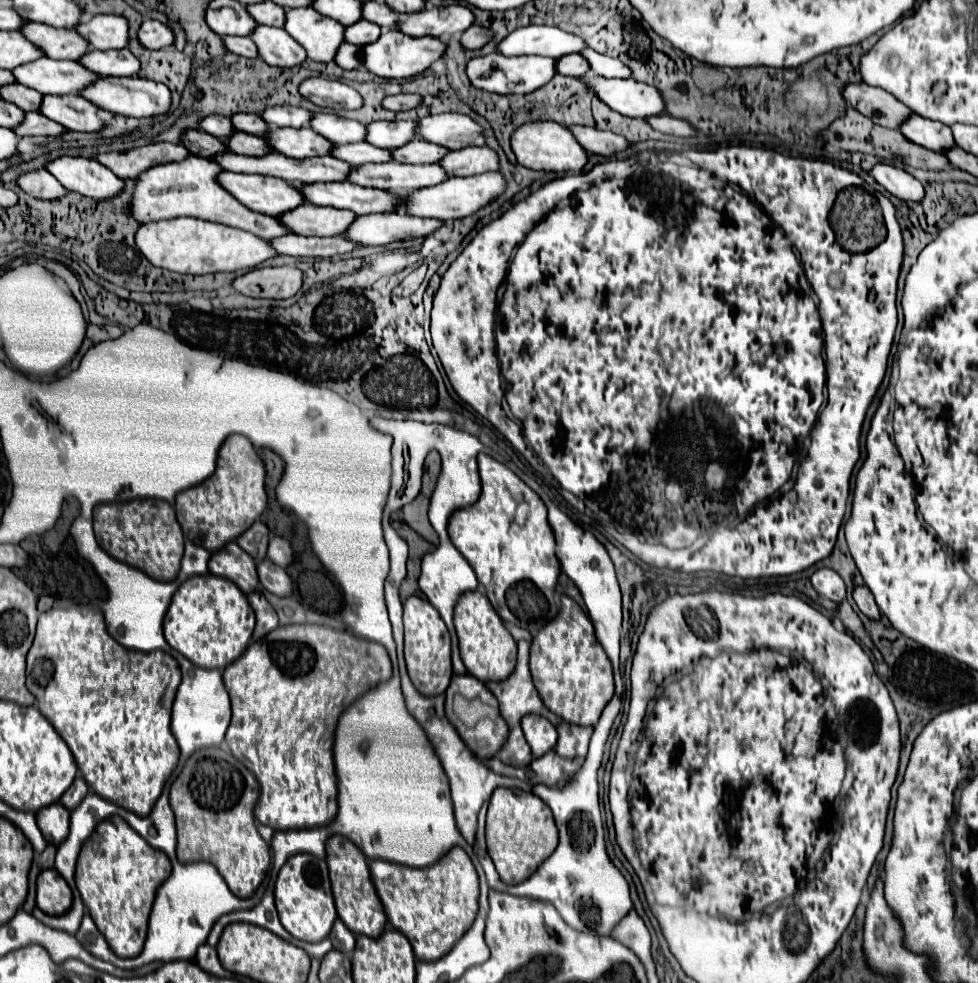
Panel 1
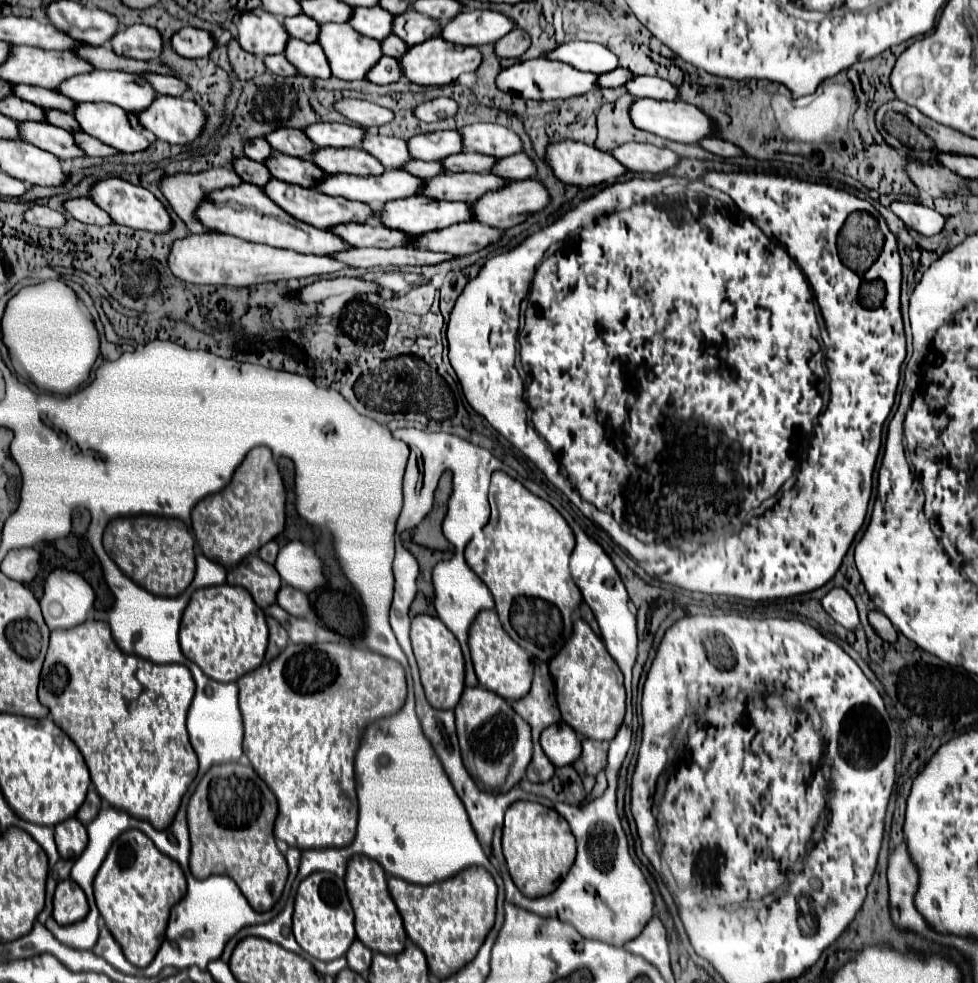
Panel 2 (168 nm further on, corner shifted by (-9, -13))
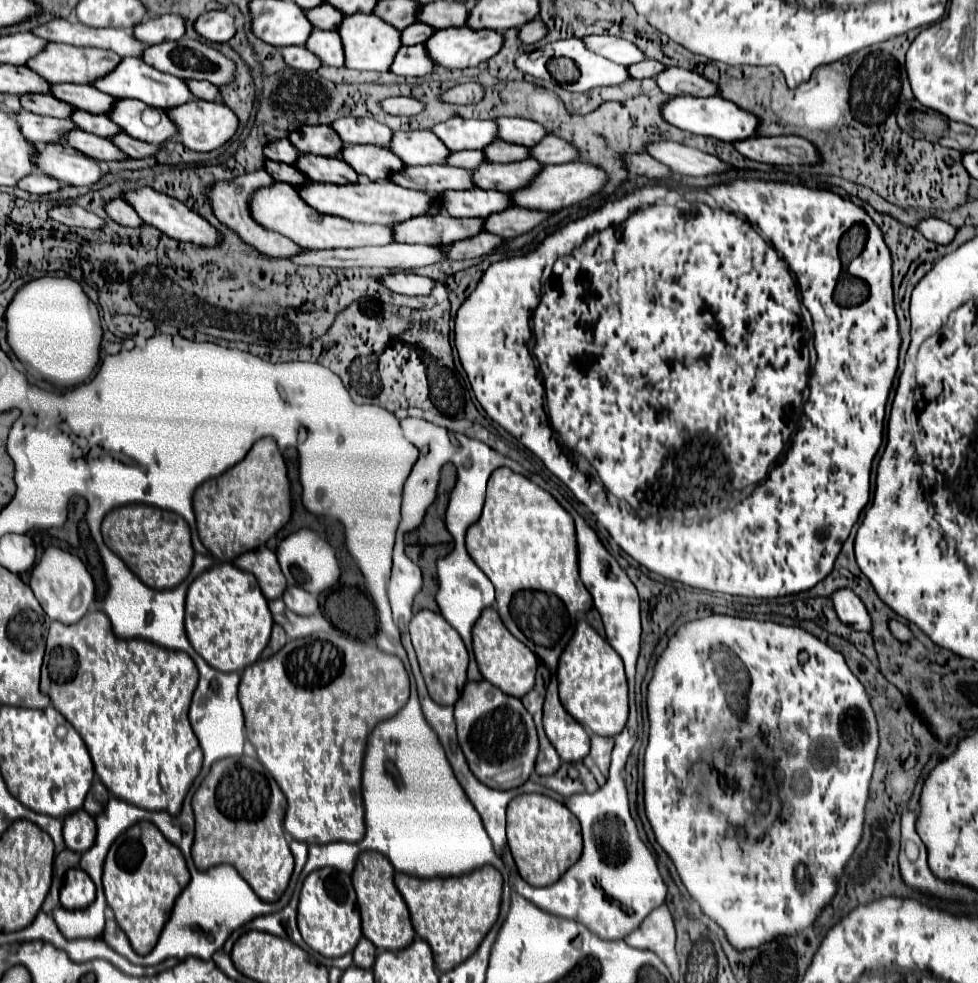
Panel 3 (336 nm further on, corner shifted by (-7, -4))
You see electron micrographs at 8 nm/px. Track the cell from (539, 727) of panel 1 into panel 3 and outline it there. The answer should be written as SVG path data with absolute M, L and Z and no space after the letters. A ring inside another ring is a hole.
M555 683L547 689L543 705L543 727L563 761L583 761L589 755L591 739L587 731L563 709Z

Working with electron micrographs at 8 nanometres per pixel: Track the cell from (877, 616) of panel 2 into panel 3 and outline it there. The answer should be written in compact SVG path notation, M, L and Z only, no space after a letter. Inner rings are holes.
M891 621L891 623L889 623L889 629L891 629L891 633L893 633L899 641L903 641L903 643L909 643L909 641L913 639L911 629L909 629L907 625L899 623L899 621Z

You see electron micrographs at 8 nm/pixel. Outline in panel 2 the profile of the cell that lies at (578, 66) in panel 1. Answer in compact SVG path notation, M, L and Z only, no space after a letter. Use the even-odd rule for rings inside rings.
M615 68L611 72L605 72L605 74L599 74L597 78L597 86L599 88L617 88L617 86L623 86L623 82L627 82L627 78L633 78L633 74L625 68Z

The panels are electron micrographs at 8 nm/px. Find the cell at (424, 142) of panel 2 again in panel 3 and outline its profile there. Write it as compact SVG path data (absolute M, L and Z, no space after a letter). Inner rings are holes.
M453 117L433 127L433 131L449 145L453 151L463 149L485 149L493 141L499 139L497 121L481 121L481 119L461 119Z

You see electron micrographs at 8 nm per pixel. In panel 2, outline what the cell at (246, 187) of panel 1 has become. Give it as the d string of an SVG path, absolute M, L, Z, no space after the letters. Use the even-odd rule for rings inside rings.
M271 178L263 186L263 192L267 194L269 200L273 200L281 210L285 210L287 214L291 214L293 218L299 218L301 222L317 226L317 228L331 228L331 226L343 224L343 222L367 222L367 220L373 218L373 210L367 204L347 202L345 198L331 198L331 196L319 194L313 188L295 186L295 184L289 184L289 182L279 182L275 178Z

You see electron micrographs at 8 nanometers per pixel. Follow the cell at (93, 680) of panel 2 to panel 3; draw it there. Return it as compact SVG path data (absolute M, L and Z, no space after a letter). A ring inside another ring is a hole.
M89 611L79 623L51 623L47 653L43 661L41 691L51 697L53 707L83 737L99 779L107 789L141 809L177 815L183 799L203 765L203 751L189 723L189 705L199 681L197 667L185 651L153 645L145 639L117 639L103 611Z

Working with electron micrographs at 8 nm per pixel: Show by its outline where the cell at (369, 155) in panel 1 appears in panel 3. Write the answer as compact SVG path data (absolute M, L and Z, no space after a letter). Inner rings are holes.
M457 151L453 157L449 157L447 165L457 165L465 169L477 169L481 163L485 163L487 157L483 151Z

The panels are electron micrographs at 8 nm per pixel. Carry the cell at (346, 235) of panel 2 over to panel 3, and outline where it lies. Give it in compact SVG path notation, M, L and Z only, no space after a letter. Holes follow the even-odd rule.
M437 213L429 217L415 217L413 221L405 221L401 225L395 225L397 229L397 241L399 243L425 243L425 245L449 245L455 241L463 241L469 237L475 237L483 231L485 219L457 219L449 213Z

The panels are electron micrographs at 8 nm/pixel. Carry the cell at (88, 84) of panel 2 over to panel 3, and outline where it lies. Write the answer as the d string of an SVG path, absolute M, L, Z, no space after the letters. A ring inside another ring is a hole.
M135 57L123 59L121 65L117 65L117 69L109 77L105 77L105 81L97 81L95 87L99 87L103 93L109 93L109 95L115 95L121 99L137 99L151 107L161 107L161 109L173 109L173 107L179 107L193 99L193 93L189 91L187 83L183 79L157 71L155 67L147 65L143 59L135 59Z

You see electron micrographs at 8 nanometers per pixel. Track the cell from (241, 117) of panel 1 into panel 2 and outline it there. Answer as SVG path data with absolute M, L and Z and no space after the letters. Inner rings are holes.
M279 128L273 130L265 136L265 140L269 142L269 146L275 152L287 154L287 156L297 156L297 158L309 158L313 152L313 144L311 140L301 132L301 130L293 130L293 128Z

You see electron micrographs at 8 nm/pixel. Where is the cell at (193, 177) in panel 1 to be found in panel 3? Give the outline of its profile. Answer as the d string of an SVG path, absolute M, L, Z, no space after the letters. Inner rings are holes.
M275 183L273 187L261 187L259 191L255 191L251 201L251 213L259 225L265 225L265 229L273 229L307 249L339 249L339 247L351 249L351 247L365 247L365 245L387 245L395 241L393 227L353 223L343 217L319 213L317 209L309 207L299 197L295 187L289 183Z

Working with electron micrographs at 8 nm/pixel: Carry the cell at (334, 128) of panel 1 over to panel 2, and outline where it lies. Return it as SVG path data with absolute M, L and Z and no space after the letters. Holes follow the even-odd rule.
M367 134L363 138L363 142L359 144L359 148L365 150L367 154L375 156L385 168L399 168L411 160L411 156L407 154L405 140L401 140L401 138Z

